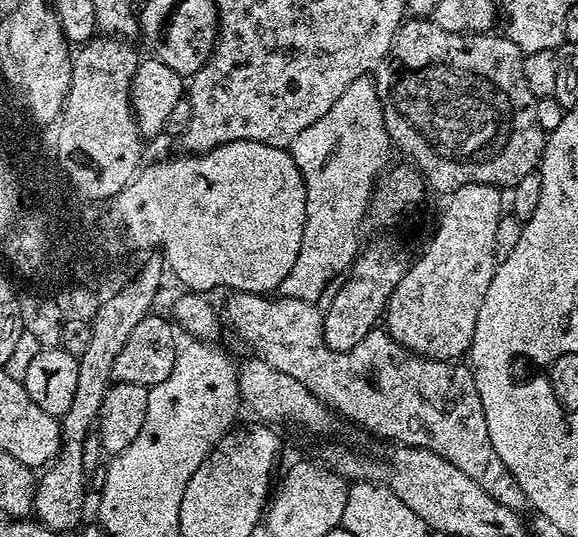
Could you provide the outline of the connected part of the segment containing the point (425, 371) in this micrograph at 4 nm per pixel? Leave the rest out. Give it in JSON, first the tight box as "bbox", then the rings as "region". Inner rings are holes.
{"bbox":[351,326,528,513],"region":[[[379,326],[372,328],[371,332],[369,334],[365,334],[365,336],[366,336],[367,340],[364,340],[363,338],[361,338],[361,341],[363,342],[363,344],[360,344],[359,342],[357,342],[357,344],[359,345],[359,348],[357,348],[356,346],[353,346],[353,349],[355,350],[355,356],[351,356],[351,364],[355,364],[355,372],[372,371],[376,377],[376,380],[379,380],[379,386],[380,386],[379,416],[375,416],[375,428],[379,428],[379,430],[377,431],[375,436],[382,438],[383,440],[387,439],[387,442],[394,442],[395,444],[408,444],[409,447],[411,447],[411,448],[424,448],[425,450],[429,450],[433,454],[437,454],[441,458],[445,458],[449,462],[453,462],[453,466],[457,466],[457,470],[461,470],[461,474],[469,474],[469,478],[473,478],[473,482],[477,482],[477,486],[481,486],[483,489],[486,490],[486,492],[489,495],[491,495],[493,497],[493,499],[495,499],[497,502],[501,502],[501,506],[509,506],[515,512],[522,513],[524,511],[524,509],[526,509],[528,507],[527,499],[525,498],[521,489],[518,488],[518,486],[516,486],[515,480],[512,479],[512,477],[510,475],[508,475],[508,473],[506,471],[504,471],[503,464],[500,462],[500,459],[497,458],[495,451],[493,450],[493,448],[491,446],[491,443],[489,443],[489,441],[487,441],[487,427],[485,426],[485,422],[483,421],[482,415],[478,409],[479,396],[476,395],[476,393],[474,392],[474,380],[471,377],[470,367],[468,367],[468,365],[466,363],[463,363],[463,362],[448,362],[445,360],[429,360],[429,359],[427,359],[426,356],[417,356],[417,355],[415,355],[415,353],[409,352],[409,351],[407,351],[407,349],[402,348],[402,346],[399,345],[399,343],[397,343],[396,340],[394,340],[393,337],[390,334],[388,334],[388,332],[386,332],[386,330],[384,330],[382,327],[379,327]]]}

